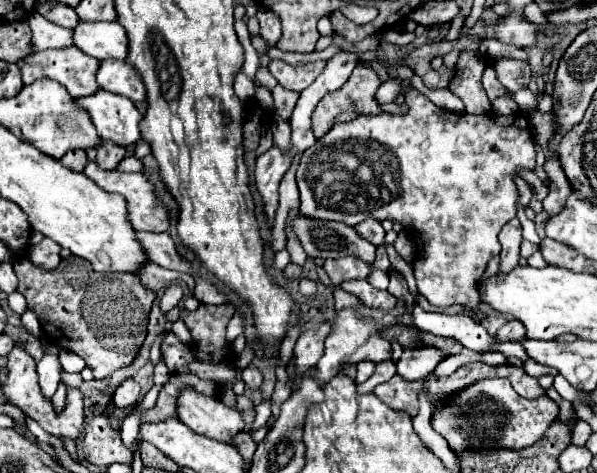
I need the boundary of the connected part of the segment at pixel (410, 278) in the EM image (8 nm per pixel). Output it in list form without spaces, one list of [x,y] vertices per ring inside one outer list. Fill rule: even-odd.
[[[384,244],[384,247],[386,248],[386,252],[389,256],[391,265],[396,267],[404,275],[408,284],[409,292],[414,299],[414,304],[417,304],[418,303],[417,286],[411,265],[408,264],[400,256],[400,254],[397,252],[393,244]]]

